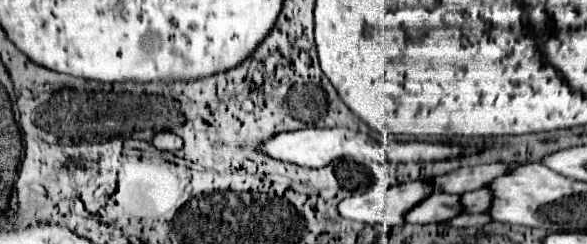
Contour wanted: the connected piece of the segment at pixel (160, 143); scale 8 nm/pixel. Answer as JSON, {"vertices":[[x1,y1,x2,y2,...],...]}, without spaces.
{"vertices":[[168,131,156,133,154,139,152,139,152,143,158,149,162,149,162,151,176,151,176,149,182,147,182,139,178,135,174,135,174,133,168,133]]}

